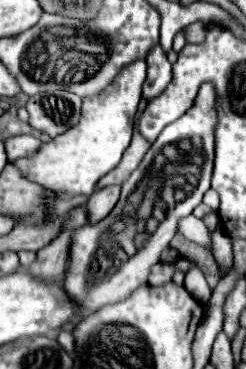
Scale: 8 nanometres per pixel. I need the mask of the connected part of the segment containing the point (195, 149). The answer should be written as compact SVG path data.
M212 82L200 86L194 106L176 122L168 124L158 140L150 146L140 166L122 184L122 194L114 210L98 224L88 224L86 228L76 228L70 242L68 266L64 276L64 290L80 302L80 320L88 314L100 310L100 306L110 306L122 302L138 286L146 284L150 268L160 260L160 254L170 246L170 240L178 232L180 218L192 214L192 210L202 204L204 192L210 188L212 164L214 164L214 128L216 128L216 90Z

